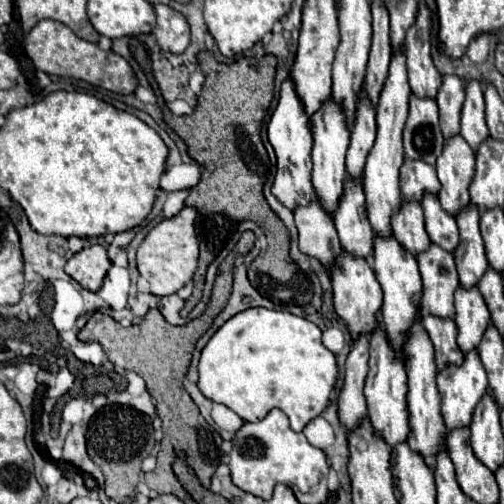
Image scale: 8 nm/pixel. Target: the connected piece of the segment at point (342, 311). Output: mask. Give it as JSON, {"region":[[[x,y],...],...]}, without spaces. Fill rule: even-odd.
{"region":[[[342,253],[332,267],[332,289],[334,289],[334,311],[346,323],[352,339],[356,341],[362,333],[374,333],[378,327],[378,313],[382,309],[382,287],[374,277],[368,261]]]}

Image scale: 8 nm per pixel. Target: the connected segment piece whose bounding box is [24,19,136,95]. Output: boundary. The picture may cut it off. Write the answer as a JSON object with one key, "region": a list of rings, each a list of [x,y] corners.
{"region":[[[52,19],[40,21],[26,37],[24,49],[26,49],[26,55],[32,59],[34,67],[42,69],[48,75],[82,79],[90,85],[104,87],[108,91],[122,93],[122,95],[130,95],[136,89],[136,77],[126,59],[122,59],[112,51],[102,51],[98,45],[80,39],[72,29],[68,29],[60,21],[52,21]]]}

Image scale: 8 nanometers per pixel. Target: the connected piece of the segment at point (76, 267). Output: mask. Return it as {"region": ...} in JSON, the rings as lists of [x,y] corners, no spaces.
{"region":[[[90,245],[90,247],[84,247],[82,251],[74,253],[72,259],[68,259],[64,269],[84,289],[98,291],[102,287],[106,271],[110,269],[110,259],[108,259],[104,247]]]}

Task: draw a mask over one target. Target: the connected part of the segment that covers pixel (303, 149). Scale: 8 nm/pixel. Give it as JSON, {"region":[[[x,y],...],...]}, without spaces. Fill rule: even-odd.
{"region":[[[286,79],[282,83],[282,91],[280,91],[280,99],[278,99],[278,107],[272,113],[272,119],[268,123],[268,141],[276,151],[278,157],[278,171],[276,171],[276,179],[272,185],[272,195],[288,209],[296,209],[296,207],[304,207],[310,205],[310,201],[314,199],[314,189],[312,189],[312,159],[310,159],[310,151],[312,151],[312,131],[308,127],[308,117],[302,109],[302,103],[298,101],[298,95],[294,93],[294,85],[290,79]]]}

